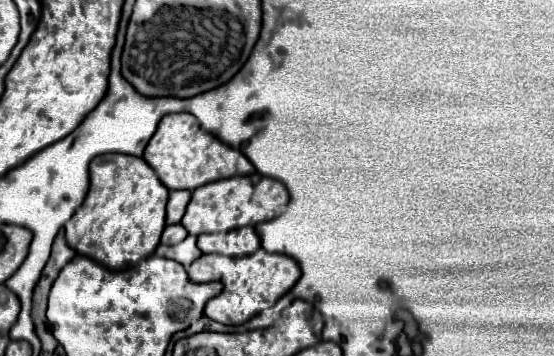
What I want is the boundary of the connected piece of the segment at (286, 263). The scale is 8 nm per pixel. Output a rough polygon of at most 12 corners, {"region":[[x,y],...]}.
{"region":[[204,254],[192,282],[222,282],[204,314],[238,326],[300,278],[290,256]]}

